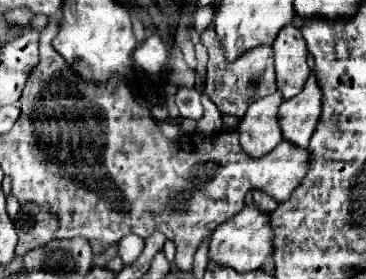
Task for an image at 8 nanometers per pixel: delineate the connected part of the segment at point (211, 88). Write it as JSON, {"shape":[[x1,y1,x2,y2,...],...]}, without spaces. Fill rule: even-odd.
{"shape":[[212,25,204,29,204,33,200,35,200,41,208,49,208,55,210,55,204,93,210,97,210,101,218,107,222,115,234,115,242,119,246,109,254,101,276,91,274,53,270,45,258,45,256,49,248,49,248,53,242,53,236,61,228,61,224,59,224,47,220,45,220,39,216,37,216,29,212,29]]}

